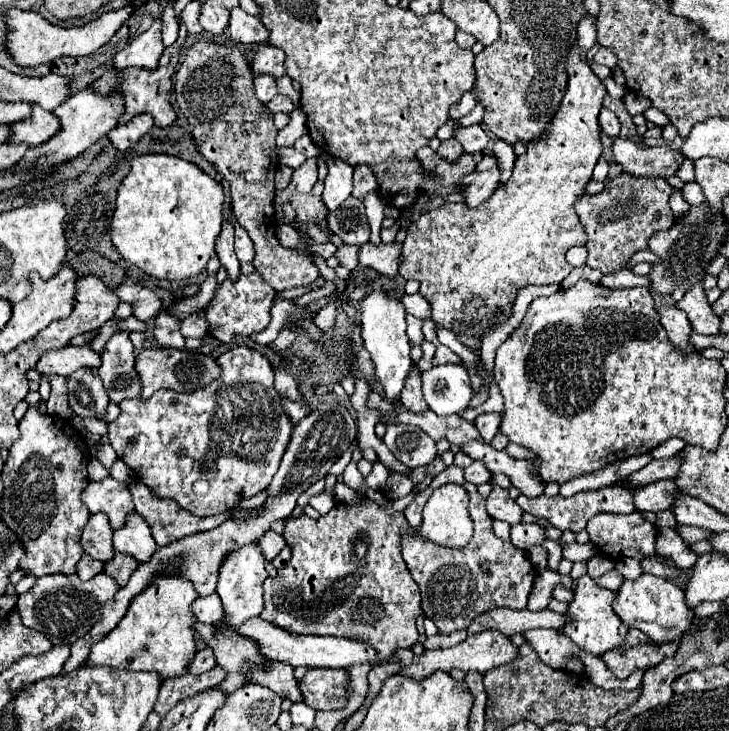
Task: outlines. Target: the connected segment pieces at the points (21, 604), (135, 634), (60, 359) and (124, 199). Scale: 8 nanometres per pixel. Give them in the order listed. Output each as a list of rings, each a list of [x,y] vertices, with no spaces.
[[[53,573],[39,577],[37,583],[23,595],[19,595],[17,611],[23,619],[23,623],[31,629],[41,631],[53,645],[61,643],[75,643],[79,637],[83,637],[93,623],[99,619],[99,605],[103,605],[107,599],[111,599],[119,591],[115,579],[111,579],[105,573],[99,573],[91,581],[81,581],[77,573],[65,575],[65,573]]]
[[[157,577],[149,589],[133,599],[121,623],[91,647],[85,665],[107,665],[123,671],[155,671],[161,675],[161,679],[181,677],[183,673],[187,673],[187,665],[197,653],[195,631],[191,629],[191,625],[195,623],[191,603],[195,599],[197,591],[187,579]]]
[[[64,347],[55,351],[47,351],[39,363],[37,371],[41,375],[63,375],[69,377],[81,367],[99,367],[101,357],[91,351],[91,347]]]
[[[141,155],[133,159],[129,175],[117,189],[117,207],[111,221],[111,243],[117,253],[143,269],[147,275],[169,281],[183,281],[201,273],[215,255],[215,239],[223,223],[223,187],[205,175],[197,165],[173,155]]]

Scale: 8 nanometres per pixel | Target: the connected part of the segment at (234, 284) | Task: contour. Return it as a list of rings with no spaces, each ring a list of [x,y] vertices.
[[[257,271],[251,275],[241,275],[235,281],[227,277],[217,287],[211,303],[205,307],[209,335],[219,339],[221,343],[231,343],[233,337],[249,337],[253,333],[263,331],[271,321],[269,311],[271,311],[273,297],[275,297],[275,289],[269,287],[269,283],[265,283]]]

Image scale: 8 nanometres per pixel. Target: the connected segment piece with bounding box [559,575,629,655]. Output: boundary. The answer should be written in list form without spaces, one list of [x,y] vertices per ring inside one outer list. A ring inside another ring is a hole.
[[[583,575],[581,579],[577,579],[577,587],[575,587],[575,599],[571,601],[567,615],[571,617],[569,625],[561,627],[559,631],[565,633],[571,641],[575,641],[579,647],[587,649],[593,655],[603,655],[609,649],[615,649],[623,637],[627,635],[627,627],[621,623],[621,619],[615,615],[611,603],[615,601],[615,593],[609,589],[601,589],[589,575]]]

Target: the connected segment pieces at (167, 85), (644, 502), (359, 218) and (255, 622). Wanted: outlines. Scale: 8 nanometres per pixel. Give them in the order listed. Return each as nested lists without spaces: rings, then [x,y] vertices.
[[[185,25],[179,27],[179,39],[167,47],[161,55],[161,63],[157,65],[157,69],[153,71],[147,71],[147,69],[123,69],[123,71],[107,71],[101,79],[97,79],[91,87],[101,93],[101,95],[107,95],[109,91],[113,89],[119,89],[123,93],[123,97],[127,97],[127,111],[125,115],[119,119],[121,123],[133,119],[135,115],[141,115],[141,113],[151,113],[155,117],[155,125],[157,127],[171,127],[175,121],[177,121],[177,113],[171,105],[171,77],[177,69],[177,63],[179,63],[179,51],[185,43],[185,37],[187,37],[187,29]]]
[[[667,479],[667,481],[653,483],[649,487],[637,489],[633,493],[633,503],[637,503],[637,511],[641,511],[641,513],[645,513],[645,511],[659,513],[659,511],[671,509],[677,493],[679,493],[679,489],[673,483],[673,479]]]
[[[349,197],[337,211],[329,213],[329,229],[347,245],[365,245],[371,233],[363,203]]]
[[[253,617],[247,619],[245,623],[241,623],[241,627],[237,627],[237,633],[253,639],[259,647],[261,653],[265,653],[265,657],[273,659],[273,661],[283,661],[289,663],[291,667],[297,665],[305,665],[305,667],[329,667],[329,669],[339,669],[339,667],[349,667],[355,663],[365,663],[365,661],[377,661],[377,653],[361,643],[361,641],[351,641],[351,639],[343,639],[343,637],[319,637],[319,635],[295,635],[289,633],[269,621],[263,621],[261,617]]]

